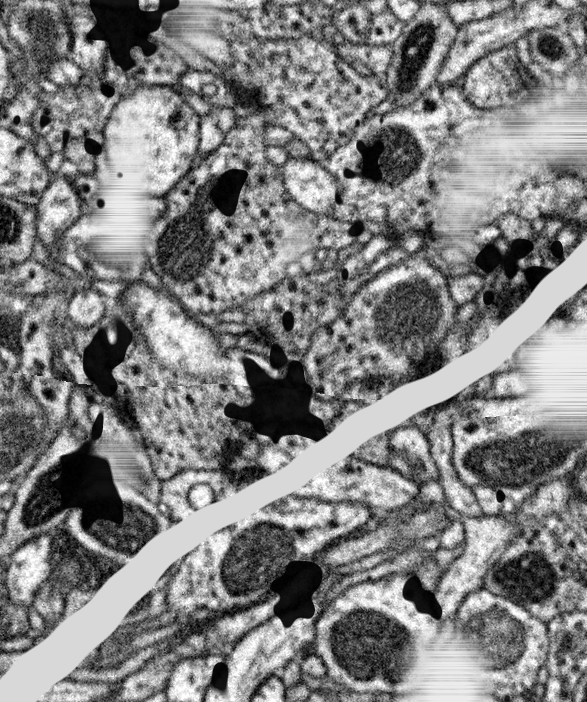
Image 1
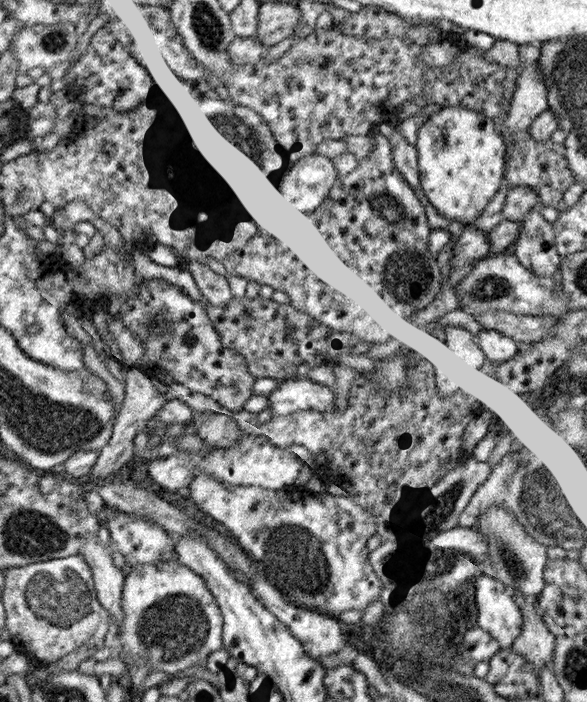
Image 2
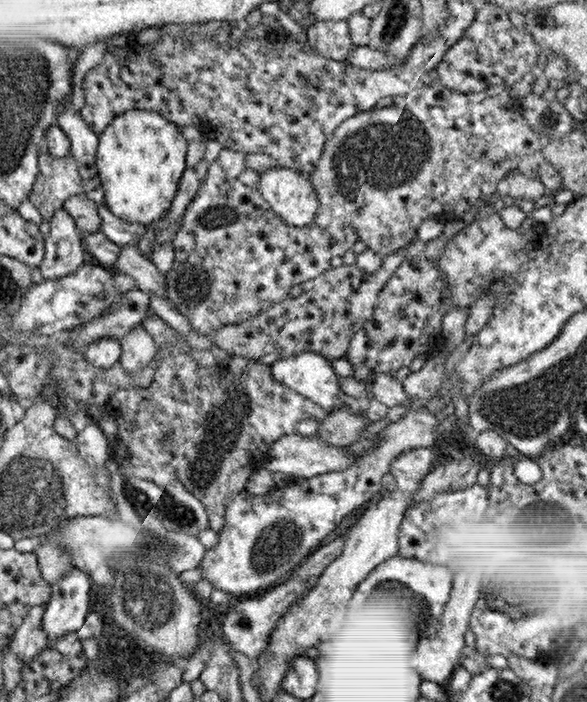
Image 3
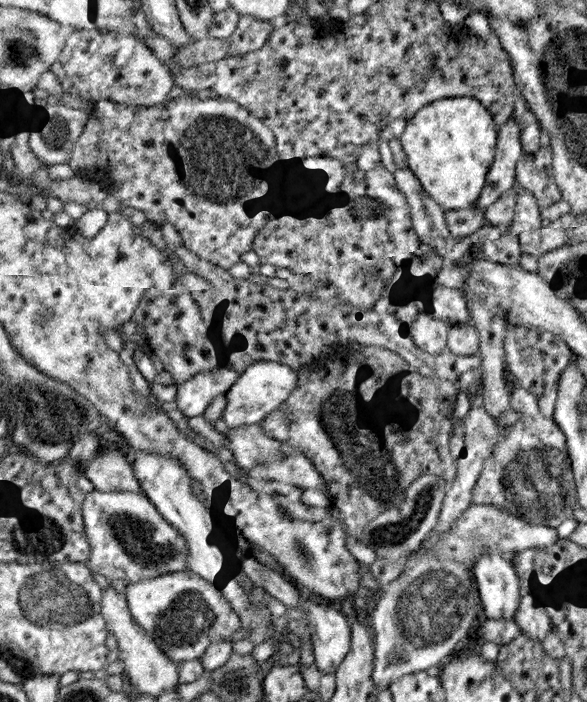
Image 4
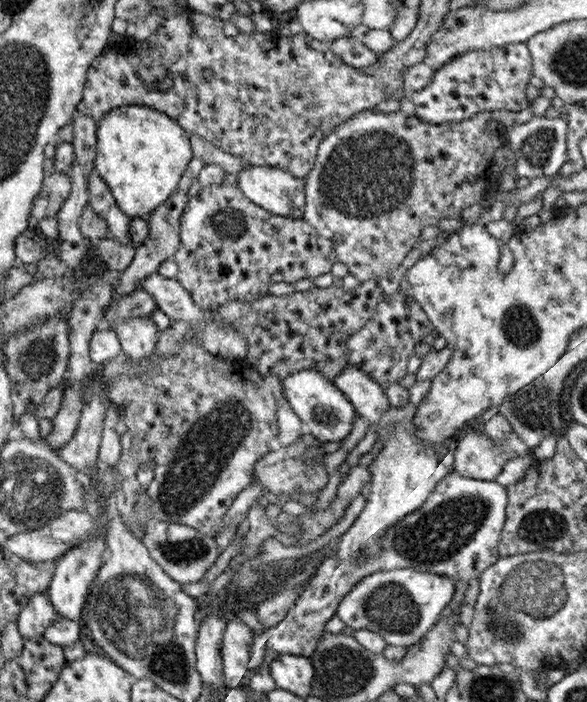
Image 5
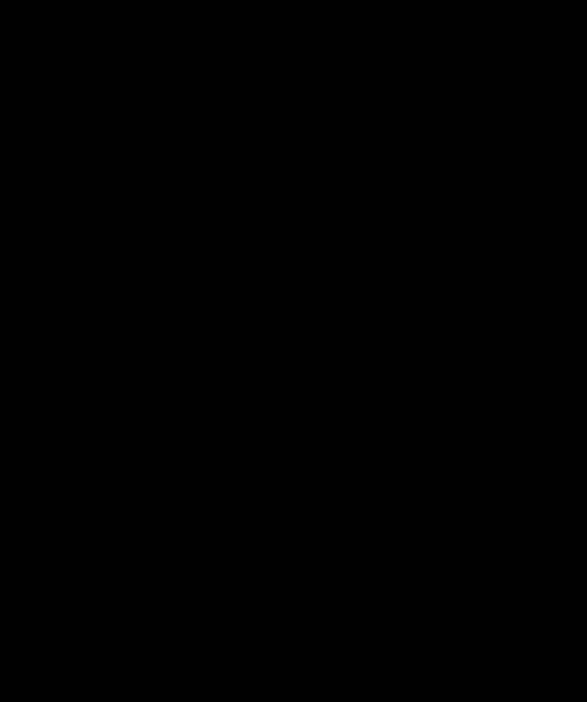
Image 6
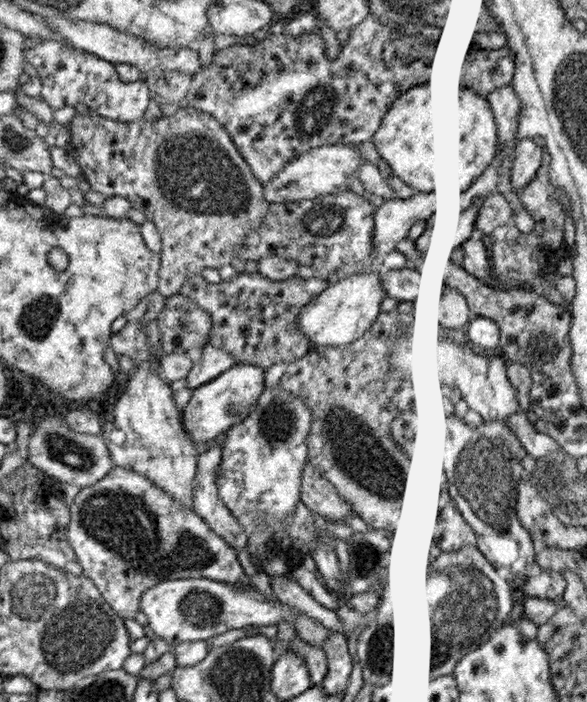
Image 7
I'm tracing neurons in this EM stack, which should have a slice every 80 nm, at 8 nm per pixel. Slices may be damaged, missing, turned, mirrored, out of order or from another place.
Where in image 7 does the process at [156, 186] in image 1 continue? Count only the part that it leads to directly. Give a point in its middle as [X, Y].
[427, 136]

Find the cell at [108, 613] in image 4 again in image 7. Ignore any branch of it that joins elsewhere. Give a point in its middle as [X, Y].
[234, 683]

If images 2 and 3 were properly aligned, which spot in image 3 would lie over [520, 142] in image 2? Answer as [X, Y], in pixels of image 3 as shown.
[74, 150]

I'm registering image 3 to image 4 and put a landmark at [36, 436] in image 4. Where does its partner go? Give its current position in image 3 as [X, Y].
[543, 425]

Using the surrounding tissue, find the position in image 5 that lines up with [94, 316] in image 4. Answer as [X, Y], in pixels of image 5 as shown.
[471, 325]

